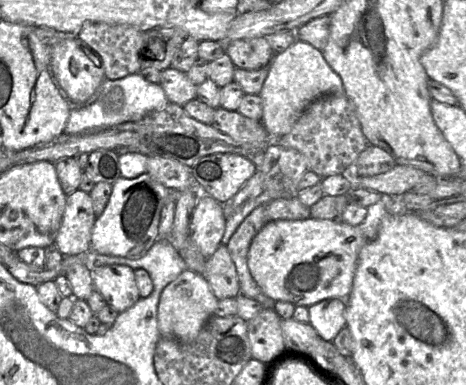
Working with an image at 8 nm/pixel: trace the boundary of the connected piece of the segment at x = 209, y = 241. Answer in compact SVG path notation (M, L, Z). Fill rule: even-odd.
M210 195L200 196L190 220L190 239L205 258L221 244L225 228L223 204Z

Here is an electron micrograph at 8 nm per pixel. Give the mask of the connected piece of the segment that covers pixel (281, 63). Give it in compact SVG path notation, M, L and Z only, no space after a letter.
M296 39L285 51L275 54L269 73L259 93L262 99L262 124L269 135L278 139L292 129L303 111L316 99L329 94L344 93L341 77L329 66L323 53Z

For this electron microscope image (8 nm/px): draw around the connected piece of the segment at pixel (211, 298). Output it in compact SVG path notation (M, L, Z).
M186 268L161 292L157 308L160 336L174 338L182 342L195 339L208 319L215 315L217 304L218 298L212 292L206 278L202 274Z

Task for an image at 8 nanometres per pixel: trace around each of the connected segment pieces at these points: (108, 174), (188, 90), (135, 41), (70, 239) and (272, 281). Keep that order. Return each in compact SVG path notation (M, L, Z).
M99 149L89 153L88 164L83 170L94 184L105 182L112 185L121 177L119 154L115 150Z
M172 67L161 71L160 85L169 103L181 107L197 97L197 86L188 78L186 73Z
M91 22L83 25L78 33L78 38L100 55L105 78L115 80L139 73L142 69L140 52L144 47L144 32L126 24Z
M80 189L66 197L62 222L54 244L64 256L91 249L91 232L96 220L90 194Z
M382 200L374 205L370 205L369 207L367 207L367 209L369 211L367 217L361 224L356 226L346 224L342 221L317 219L312 217L302 220L274 220L268 222L254 236L249 247L247 263L252 277L267 296L269 296L270 298L276 301L282 300L282 301L291 302L295 306L309 307L312 304L315 304L321 300L328 298L338 298L338 299L346 300L352 290L353 279L357 267L359 252L366 243L376 238L381 224L381 220L383 219L384 216L386 216L386 210L383 206Z

